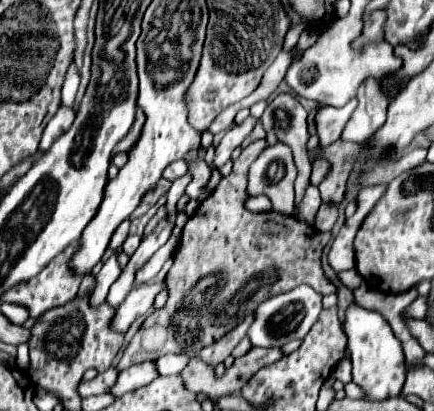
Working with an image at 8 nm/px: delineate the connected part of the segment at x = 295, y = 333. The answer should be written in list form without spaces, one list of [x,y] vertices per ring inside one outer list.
[[[297,286],[285,294],[279,294],[275,298],[265,300],[255,310],[255,320],[247,330],[247,336],[253,346],[263,348],[279,348],[291,340],[301,340],[311,330],[311,326],[317,322],[321,310],[323,310],[323,296],[315,292],[311,286]]]

